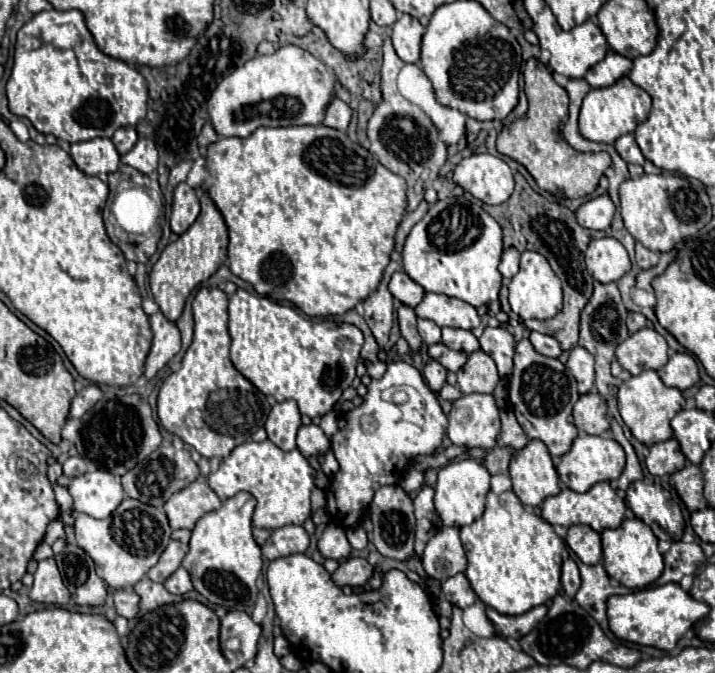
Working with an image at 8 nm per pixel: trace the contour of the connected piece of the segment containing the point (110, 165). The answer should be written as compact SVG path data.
M92 139L72 145L70 151L76 167L86 175L114 173L120 167L120 153L110 139Z

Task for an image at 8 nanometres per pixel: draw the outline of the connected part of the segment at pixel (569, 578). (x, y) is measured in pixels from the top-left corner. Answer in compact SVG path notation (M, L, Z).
M566 559L562 563L562 591L572 599L580 587L580 571L574 559Z

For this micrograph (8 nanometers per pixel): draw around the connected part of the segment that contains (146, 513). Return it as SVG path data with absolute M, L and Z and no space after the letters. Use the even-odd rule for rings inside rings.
M54 483L54 491L60 511L74 517L76 543L94 559L98 575L114 589L134 587L148 573L148 569L158 563L162 551L170 543L172 529L164 509L156 509L152 505L126 497L108 519L94 519L86 513L74 511L73 499L66 487Z

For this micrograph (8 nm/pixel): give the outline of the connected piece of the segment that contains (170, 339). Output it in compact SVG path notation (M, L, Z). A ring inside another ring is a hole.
M162 313L150 317L152 325L152 347L144 363L144 377L152 379L178 351L180 351L180 331L174 323L170 323Z

